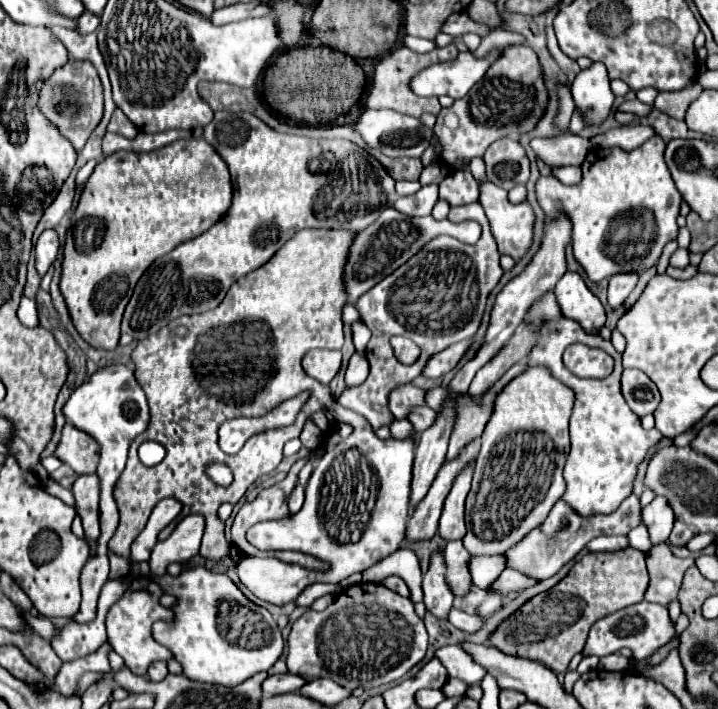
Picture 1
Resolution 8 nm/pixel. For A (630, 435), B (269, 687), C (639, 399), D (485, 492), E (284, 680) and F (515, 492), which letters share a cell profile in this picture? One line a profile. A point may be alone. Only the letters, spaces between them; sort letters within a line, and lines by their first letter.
A
B E
C
D F

